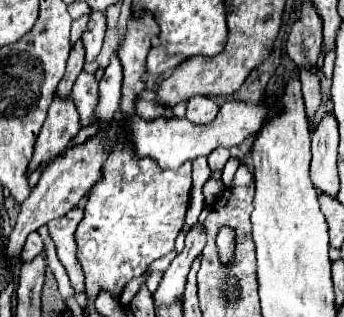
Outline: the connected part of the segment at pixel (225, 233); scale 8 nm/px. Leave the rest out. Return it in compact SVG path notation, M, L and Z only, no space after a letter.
M222 227L218 231L218 237L216 237L216 247L218 247L218 259L228 265L234 257L234 245L236 245L236 237L234 237L234 229L230 227Z

